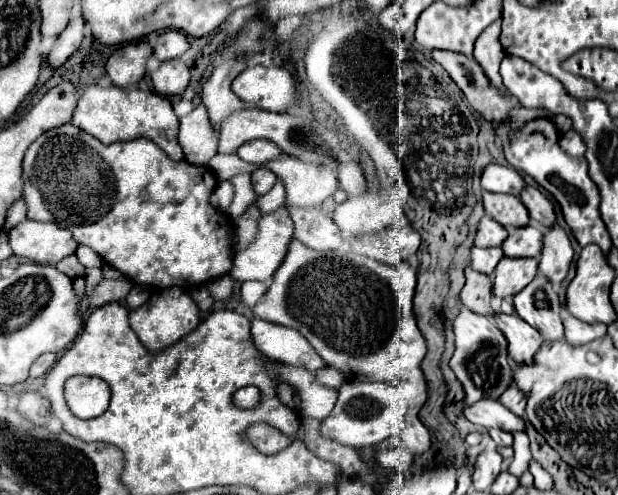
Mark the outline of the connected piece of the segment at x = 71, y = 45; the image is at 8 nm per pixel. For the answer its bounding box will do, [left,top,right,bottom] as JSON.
[47,17,85,67]

